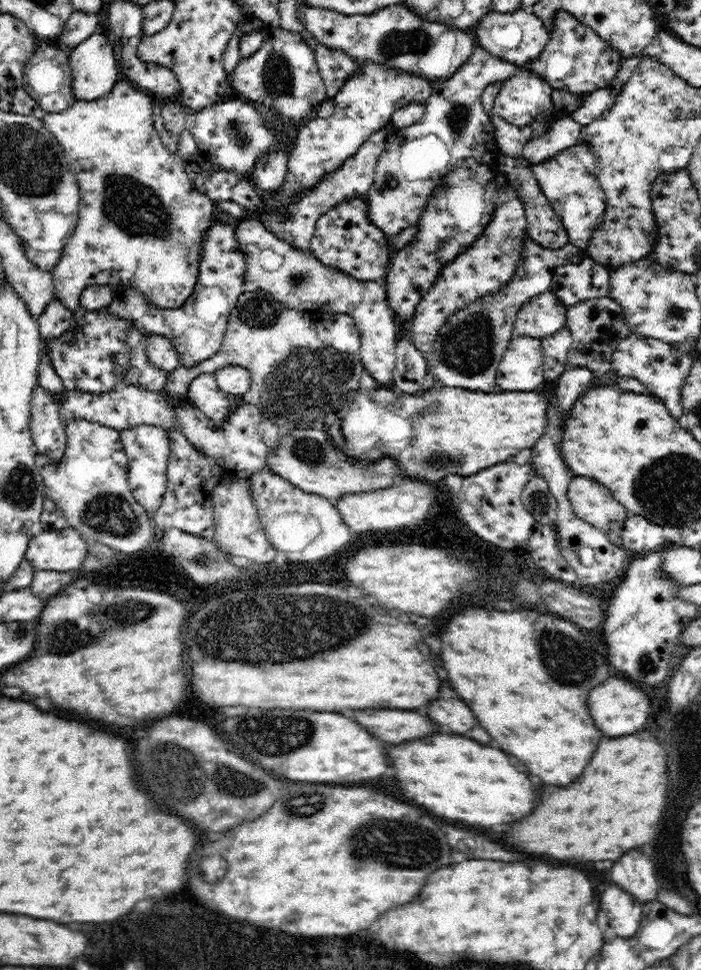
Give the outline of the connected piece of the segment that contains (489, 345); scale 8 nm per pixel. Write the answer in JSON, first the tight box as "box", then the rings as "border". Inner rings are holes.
{"box":[426,237,585,392],"border":[[[531,237],[524,240],[522,261],[511,280],[497,292],[486,293],[480,300],[472,301],[464,308],[456,309],[438,328],[436,342],[433,342],[426,360],[430,373],[440,380],[444,387],[466,388],[470,391],[501,392],[497,383],[500,364],[507,354],[511,340],[515,336],[513,324],[519,308],[534,296],[551,290],[551,280],[556,267],[576,264],[585,253],[573,244],[565,244],[559,249],[544,248]]]}

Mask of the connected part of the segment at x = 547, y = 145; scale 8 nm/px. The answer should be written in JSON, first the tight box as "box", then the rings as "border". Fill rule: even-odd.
{"box":[522,114,582,165],"border":[[[558,114],[542,137],[532,139],[524,145],[522,157],[535,165],[552,158],[561,150],[579,145],[582,127],[570,114]]]}

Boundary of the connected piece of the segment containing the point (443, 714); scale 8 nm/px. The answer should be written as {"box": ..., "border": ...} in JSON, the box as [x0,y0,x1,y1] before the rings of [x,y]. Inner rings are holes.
{"box":[426,700,474,734],"border":[[[436,700],[426,708],[426,714],[442,726],[448,726],[456,734],[464,734],[474,728],[474,712],[460,700]]]}

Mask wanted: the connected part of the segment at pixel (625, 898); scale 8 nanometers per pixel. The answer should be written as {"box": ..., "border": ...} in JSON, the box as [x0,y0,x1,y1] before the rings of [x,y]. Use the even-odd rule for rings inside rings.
{"box":[600,884,643,938],"border":[[[614,884],[606,886],[600,894],[602,910],[610,920],[608,932],[618,937],[630,938],[639,932],[643,903]]]}

